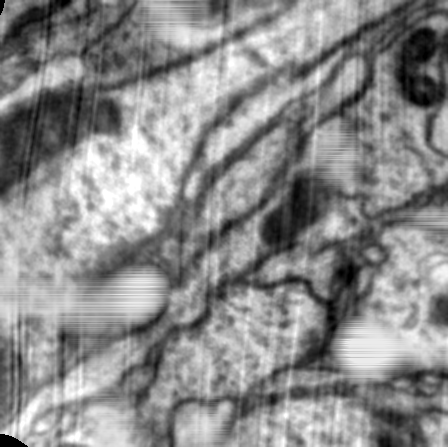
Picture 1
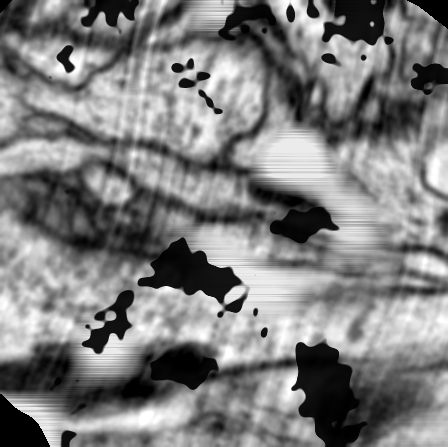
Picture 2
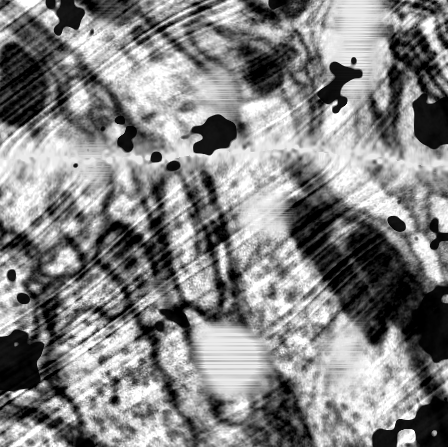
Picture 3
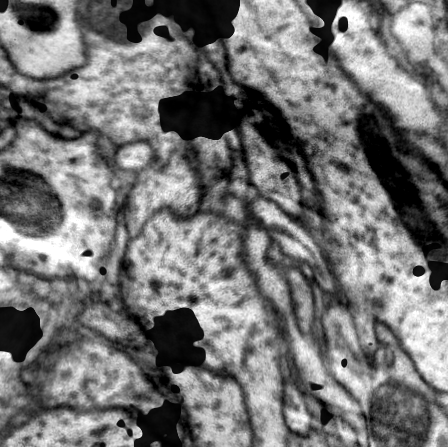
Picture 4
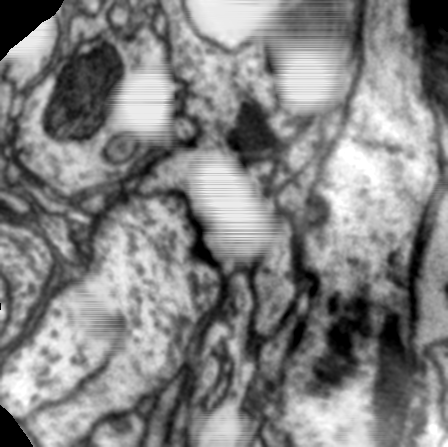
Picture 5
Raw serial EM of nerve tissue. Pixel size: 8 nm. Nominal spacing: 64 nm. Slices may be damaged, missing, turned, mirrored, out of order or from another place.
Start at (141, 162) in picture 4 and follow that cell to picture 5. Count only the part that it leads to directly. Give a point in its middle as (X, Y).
(184, 130)

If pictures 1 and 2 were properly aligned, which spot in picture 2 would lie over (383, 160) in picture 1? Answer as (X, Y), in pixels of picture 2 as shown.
(378, 193)

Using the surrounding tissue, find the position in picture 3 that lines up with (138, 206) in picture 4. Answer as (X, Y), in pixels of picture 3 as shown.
(62, 308)

